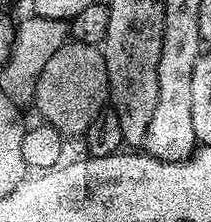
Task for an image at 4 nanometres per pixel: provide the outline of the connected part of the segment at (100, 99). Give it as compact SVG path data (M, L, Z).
M68 40L45 62L45 68L37 80L33 106L34 109L39 109L39 114L43 117L40 119L60 134L83 136L104 113L103 105L107 106L108 102L104 51L99 46Z

